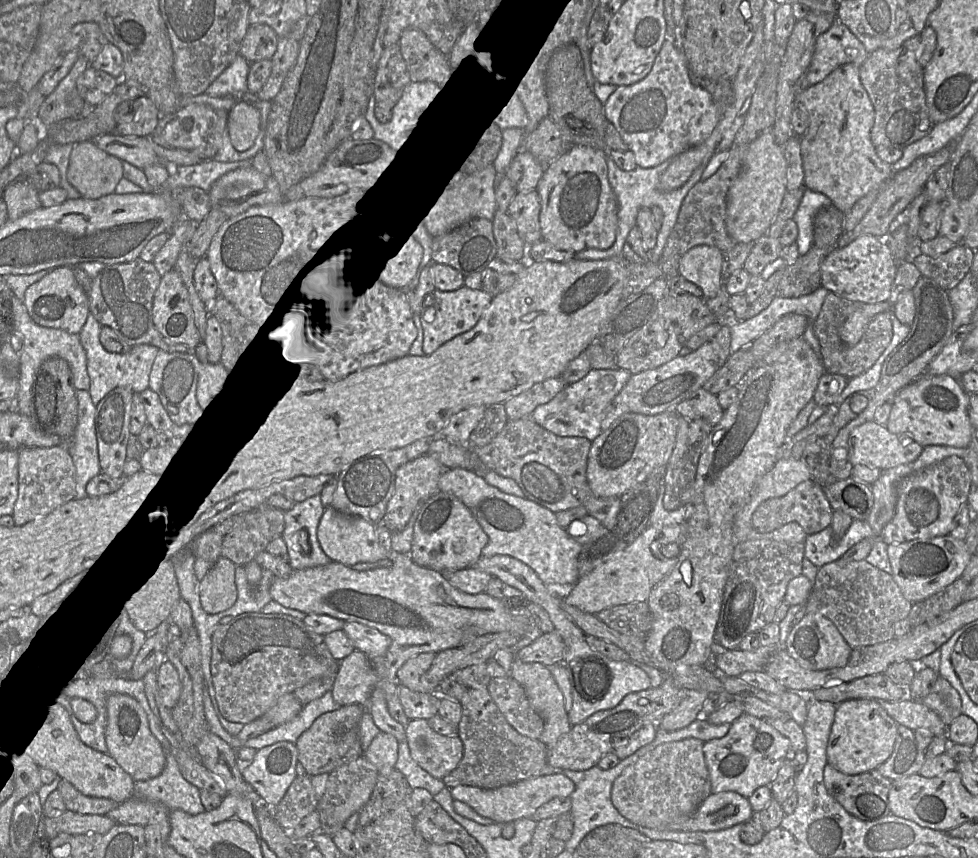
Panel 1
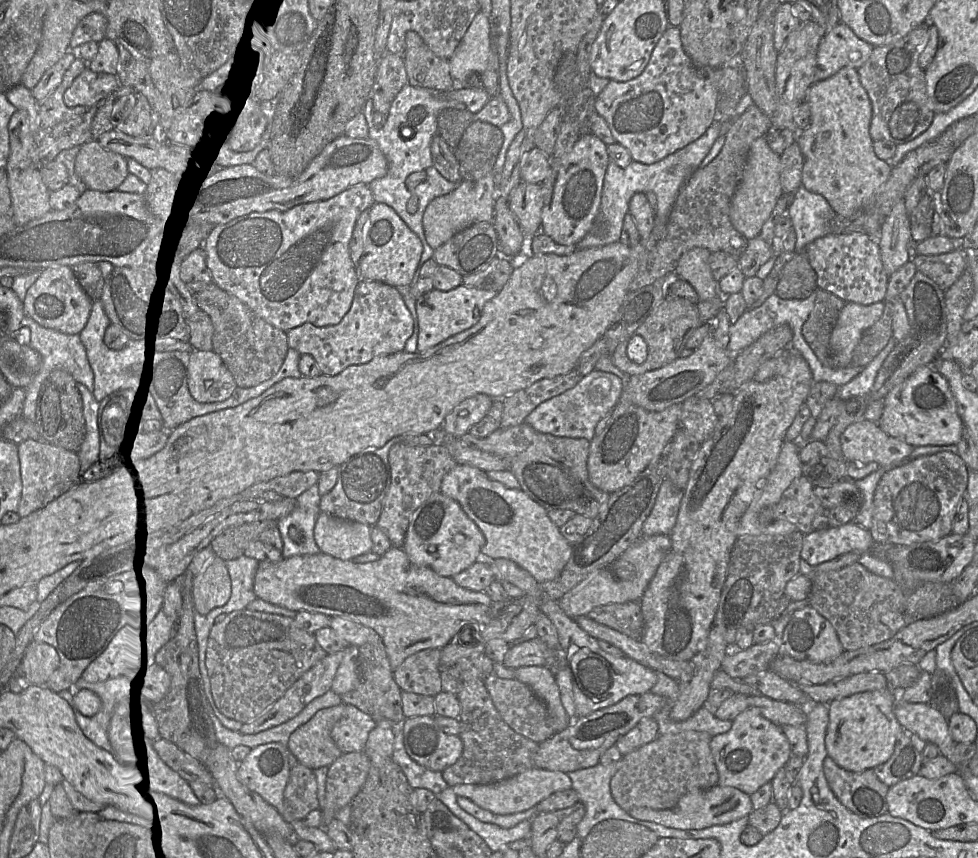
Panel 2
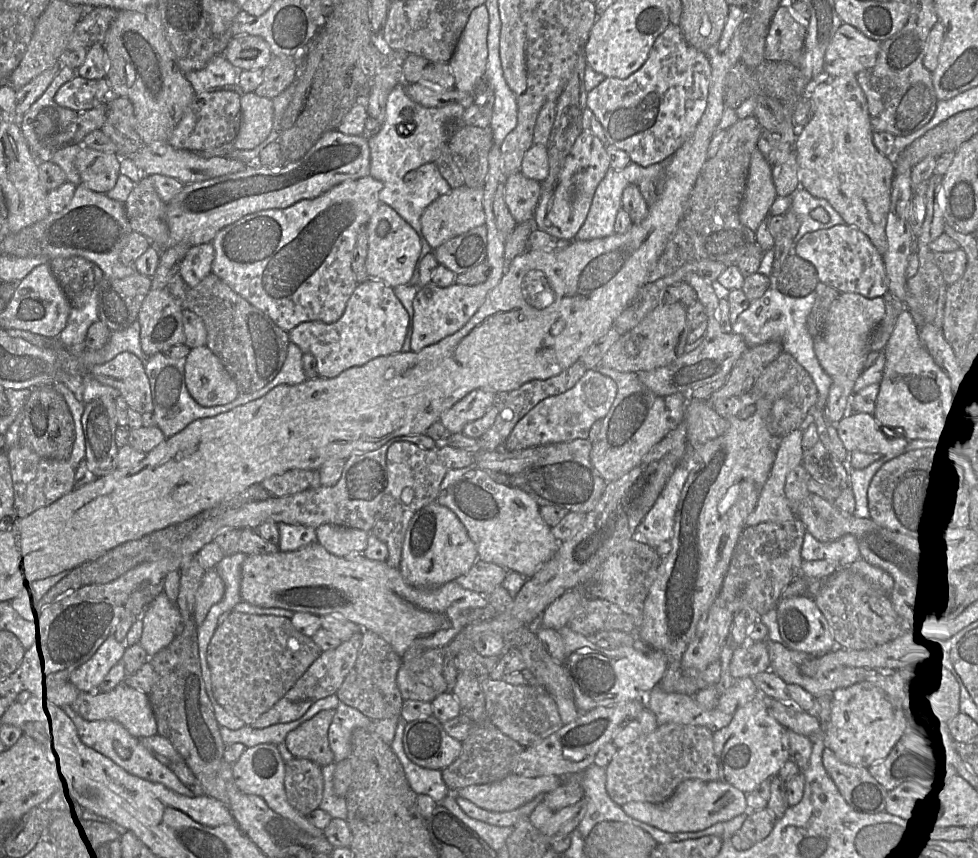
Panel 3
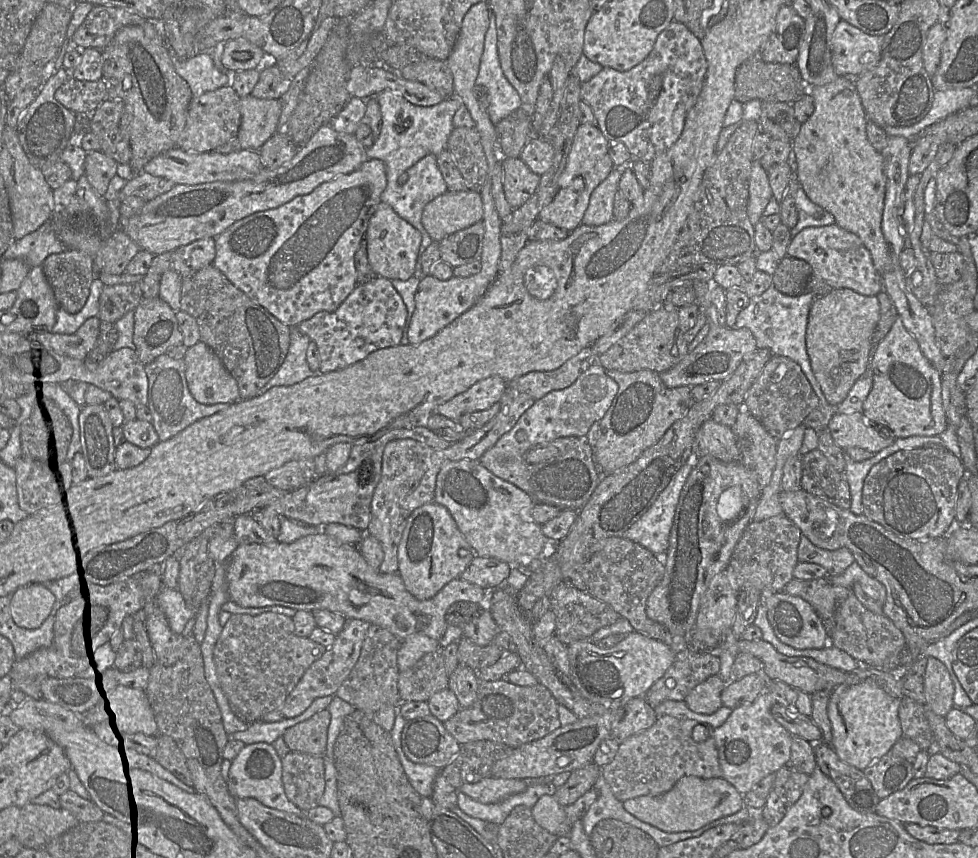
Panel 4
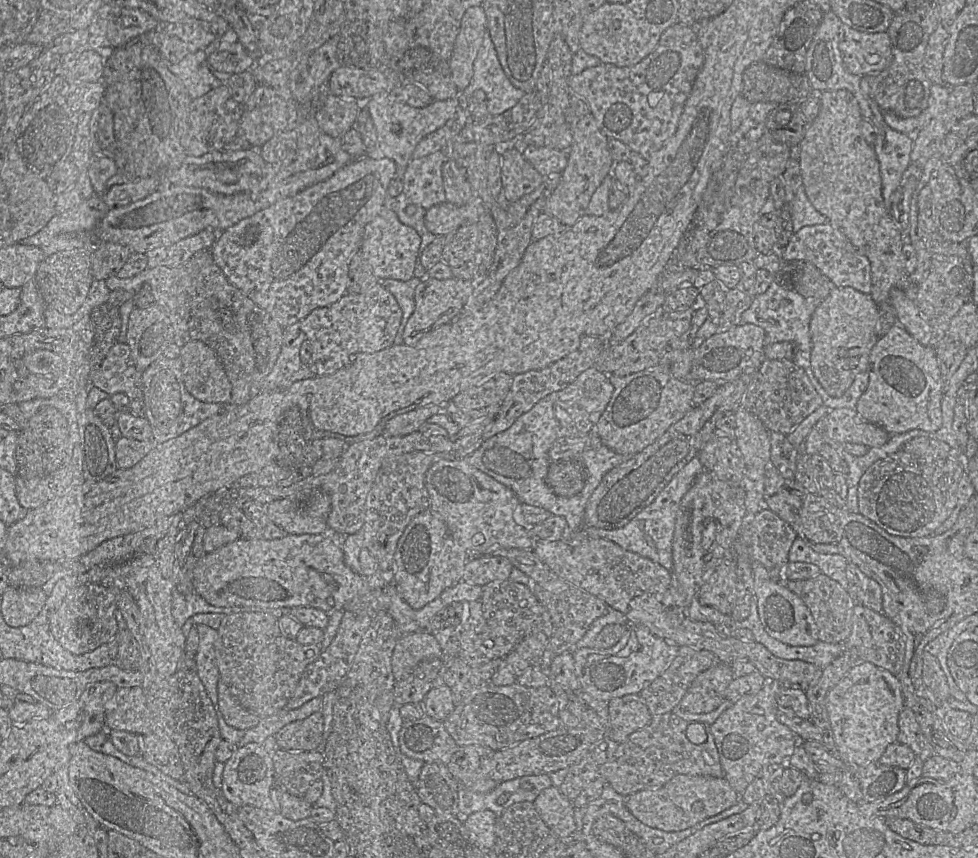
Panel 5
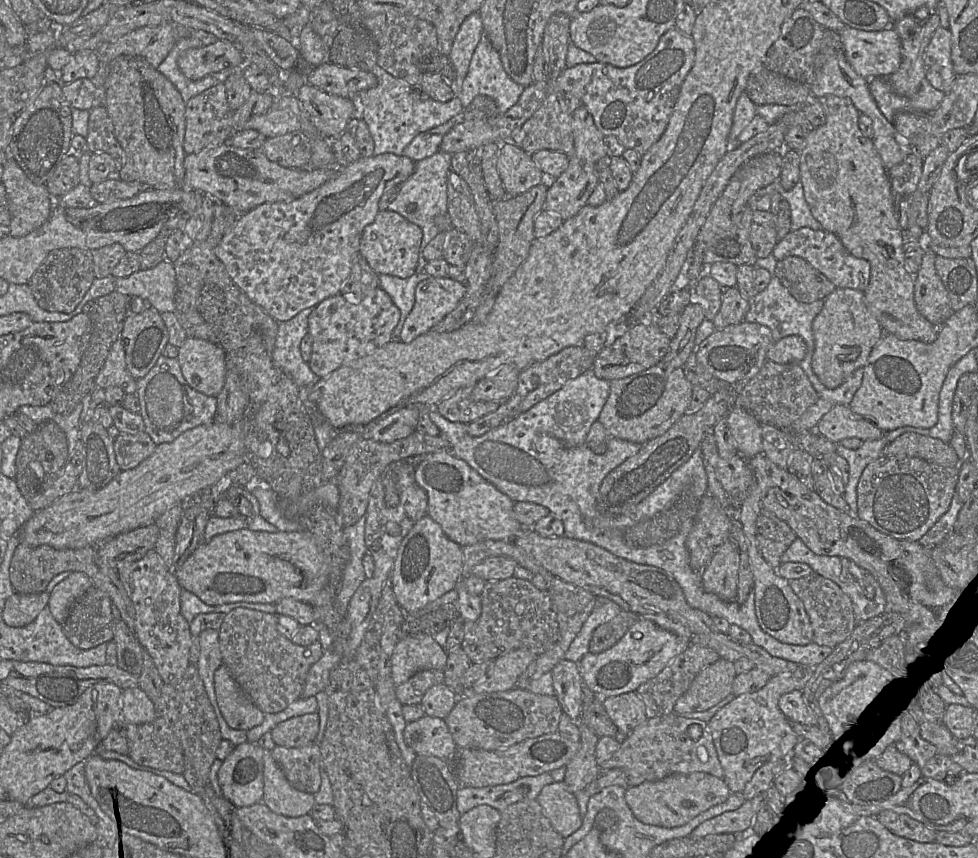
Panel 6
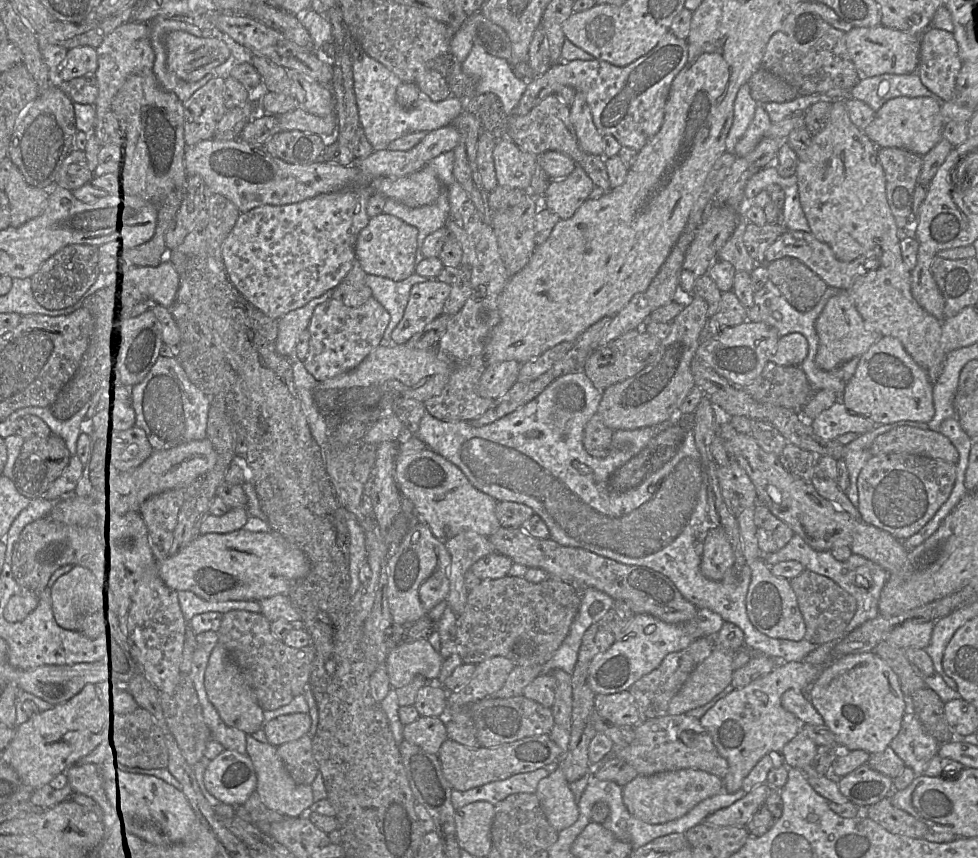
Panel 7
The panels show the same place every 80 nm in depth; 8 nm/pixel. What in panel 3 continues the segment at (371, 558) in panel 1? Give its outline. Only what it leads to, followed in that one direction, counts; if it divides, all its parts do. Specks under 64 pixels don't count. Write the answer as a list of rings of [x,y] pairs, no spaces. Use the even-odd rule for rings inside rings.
[[[323,524],[316,529],[317,542],[338,557],[363,553],[369,534],[364,530],[332,524]]]

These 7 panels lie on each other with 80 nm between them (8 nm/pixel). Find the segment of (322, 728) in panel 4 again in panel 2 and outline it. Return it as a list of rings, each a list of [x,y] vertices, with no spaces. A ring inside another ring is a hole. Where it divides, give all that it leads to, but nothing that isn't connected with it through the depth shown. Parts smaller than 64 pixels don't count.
[[[345,704],[318,711],[289,737],[287,748],[297,761],[312,769],[329,767],[342,752],[331,737],[333,726],[342,717]]]

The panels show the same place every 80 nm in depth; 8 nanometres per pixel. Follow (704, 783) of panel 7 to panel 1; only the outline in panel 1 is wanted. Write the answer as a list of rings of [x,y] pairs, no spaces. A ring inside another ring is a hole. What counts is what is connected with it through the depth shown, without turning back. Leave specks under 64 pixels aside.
[[[733,792],[711,793],[680,831],[718,831],[751,820],[748,798]]]

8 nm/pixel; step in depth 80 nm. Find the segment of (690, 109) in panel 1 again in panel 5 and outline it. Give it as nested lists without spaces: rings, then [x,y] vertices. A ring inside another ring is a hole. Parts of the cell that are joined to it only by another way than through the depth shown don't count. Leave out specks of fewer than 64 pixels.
[[[675,23],[661,35],[655,51],[636,67],[617,68],[600,63],[581,72],[571,72],[569,93],[587,105],[590,115],[607,139],[621,142],[630,152],[647,160],[675,132],[679,114],[700,69],[701,61],[701,50],[695,31]]]

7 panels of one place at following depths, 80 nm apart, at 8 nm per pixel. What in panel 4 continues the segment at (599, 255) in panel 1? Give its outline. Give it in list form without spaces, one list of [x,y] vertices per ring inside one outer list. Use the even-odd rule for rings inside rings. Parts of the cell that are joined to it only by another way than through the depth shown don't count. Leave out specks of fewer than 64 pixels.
[[[623,167],[614,168],[592,192],[582,224],[599,226],[613,220],[614,198],[619,191],[619,181]]]

